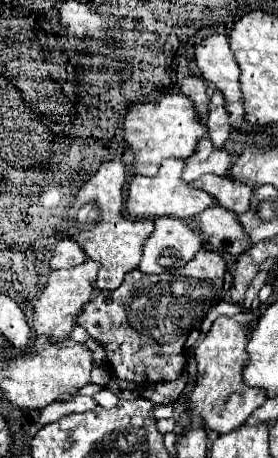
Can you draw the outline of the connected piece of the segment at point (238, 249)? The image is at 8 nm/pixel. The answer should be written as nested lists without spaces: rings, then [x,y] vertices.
[[[219,205],[209,207],[201,215],[197,215],[197,223],[201,235],[219,253],[225,251],[231,255],[241,255],[251,245],[249,235],[241,229],[237,213],[225,207]]]

